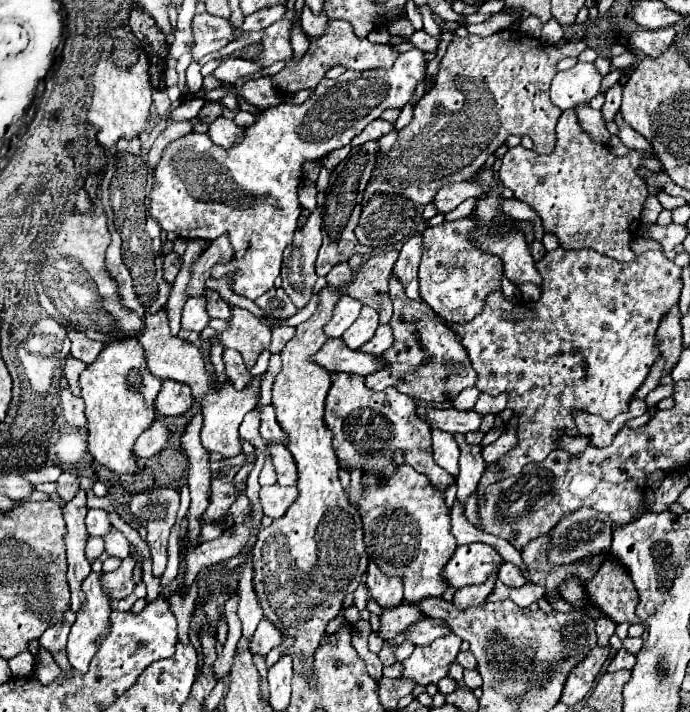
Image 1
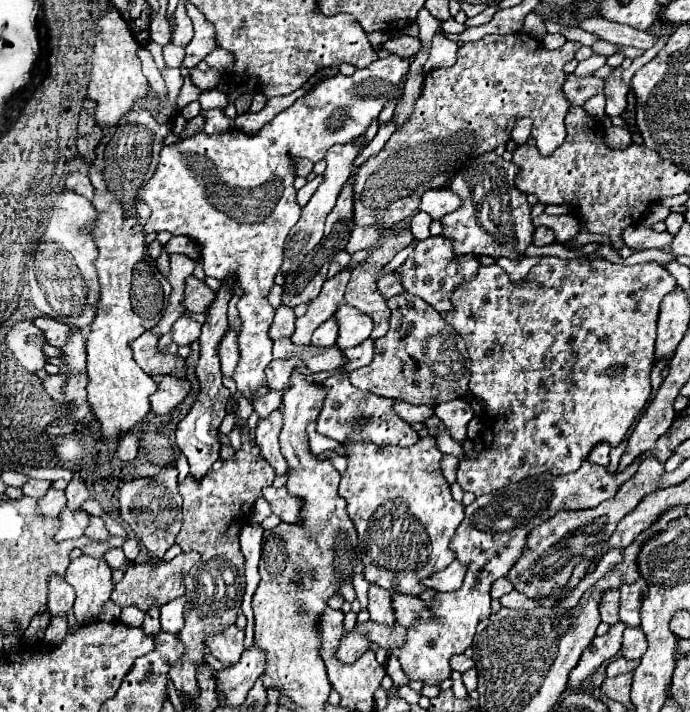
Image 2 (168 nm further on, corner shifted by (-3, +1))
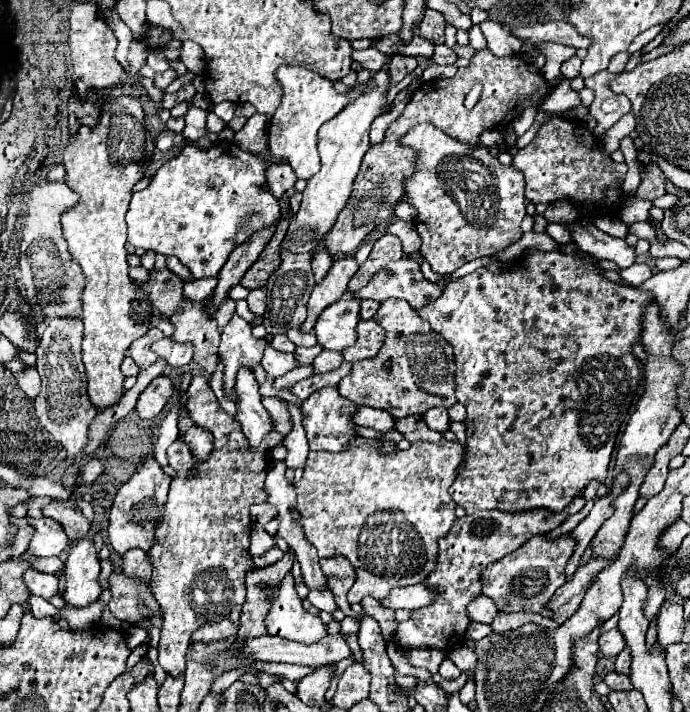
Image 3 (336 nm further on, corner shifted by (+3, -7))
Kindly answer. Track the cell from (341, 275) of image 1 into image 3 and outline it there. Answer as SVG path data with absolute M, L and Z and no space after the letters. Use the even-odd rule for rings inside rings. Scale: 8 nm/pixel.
M321 249L321 251L315 251L315 253L313 253L311 269L313 269L315 283L319 283L319 281L327 275L327 271L329 271L329 267L331 267L331 265L333 265L333 259L327 255L327 251L325 251L325 249Z

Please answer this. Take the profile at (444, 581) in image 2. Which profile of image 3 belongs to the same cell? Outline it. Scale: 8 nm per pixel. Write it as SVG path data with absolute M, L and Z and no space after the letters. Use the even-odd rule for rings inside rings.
M417 583L417 585L409 585L409 587L395 587L389 597L381 599L383 607L389 607L391 611L397 609L419 609L425 607L427 603L433 603L433 591L429 591L425 587L425 583Z

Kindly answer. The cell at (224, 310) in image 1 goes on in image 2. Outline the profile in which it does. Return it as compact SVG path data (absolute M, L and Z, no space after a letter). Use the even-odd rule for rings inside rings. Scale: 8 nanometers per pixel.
M197 277L187 279L185 299L183 299L183 305L185 305L187 311L191 311L191 313L207 313L207 309L211 307L213 301L215 301L215 291L211 291Z

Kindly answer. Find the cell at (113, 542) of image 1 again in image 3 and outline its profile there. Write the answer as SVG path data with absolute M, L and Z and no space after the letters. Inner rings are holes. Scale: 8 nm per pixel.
M53 501L47 507L43 507L43 515L55 519L63 527L63 531L67 533L67 537L71 541L77 541L77 539L87 537L89 527L91 527L89 521L83 517L81 511L71 509L71 507L65 507L61 501Z

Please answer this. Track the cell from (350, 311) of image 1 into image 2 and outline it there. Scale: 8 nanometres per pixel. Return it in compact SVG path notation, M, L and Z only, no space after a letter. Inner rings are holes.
M335 317L327 319L325 323L321 323L321 325L315 329L313 339L311 339L311 341L313 341L311 345L317 345L317 347L329 347L329 345L333 345L335 339L337 339L337 331L339 331L337 319L335 319Z

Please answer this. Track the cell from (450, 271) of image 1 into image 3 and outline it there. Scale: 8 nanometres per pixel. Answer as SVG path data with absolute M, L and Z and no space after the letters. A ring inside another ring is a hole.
M409 257L387 263L387 267L377 271L365 287L353 293L355 299L373 299L379 303L391 297L405 299L415 309L425 307L437 299L437 295L441 295L441 287L427 281L421 275L419 265Z

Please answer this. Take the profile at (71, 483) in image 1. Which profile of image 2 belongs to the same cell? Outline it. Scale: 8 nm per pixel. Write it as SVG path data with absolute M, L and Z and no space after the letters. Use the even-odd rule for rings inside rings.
M49 489L47 495L39 501L39 513L49 515L49 517L57 517L59 511L65 507L67 499L65 499L65 491L61 489Z

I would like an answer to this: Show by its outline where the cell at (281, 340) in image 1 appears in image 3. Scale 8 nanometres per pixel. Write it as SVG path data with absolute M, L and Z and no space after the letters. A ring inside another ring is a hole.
M271 345L263 351L261 365L263 365L263 369L265 369L269 375L273 375L273 377L285 375L287 371L291 371L291 369L297 367L297 363L295 363L295 355L277 351L277 349L273 349Z

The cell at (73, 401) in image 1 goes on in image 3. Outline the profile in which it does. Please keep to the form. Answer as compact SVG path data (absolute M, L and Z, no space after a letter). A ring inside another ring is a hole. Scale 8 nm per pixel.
M23 365L23 371L15 373L15 379L17 379L17 385L27 393L29 399L37 397L37 393L39 393L39 373L37 373L35 367Z

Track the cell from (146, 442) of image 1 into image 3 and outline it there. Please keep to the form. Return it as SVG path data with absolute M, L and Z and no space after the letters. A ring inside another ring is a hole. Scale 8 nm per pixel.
M89 459L85 465L83 465L83 469L81 469L81 483L93 483L99 475L101 475L101 471L103 471L103 461L99 461L99 459Z

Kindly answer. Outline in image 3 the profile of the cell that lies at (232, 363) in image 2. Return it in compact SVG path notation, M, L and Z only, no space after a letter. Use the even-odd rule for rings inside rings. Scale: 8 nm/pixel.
M183 301L179 311L169 317L173 323L173 339L177 343L193 345L193 361L201 365L207 373L213 373L217 367L217 349L219 349L219 327L213 317L209 317L203 307L193 301Z

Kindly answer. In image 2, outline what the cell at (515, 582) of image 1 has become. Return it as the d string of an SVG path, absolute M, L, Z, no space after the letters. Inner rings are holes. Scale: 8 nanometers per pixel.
M503 577L503 579L497 579L497 581L493 583L493 587L491 587L491 597L499 599L499 597L503 597L505 593L511 593L511 591L513 591L511 581L509 581L507 577Z

